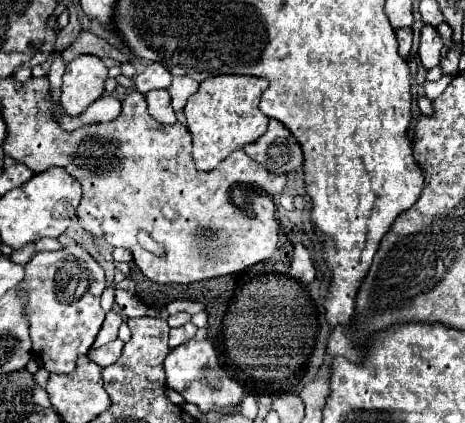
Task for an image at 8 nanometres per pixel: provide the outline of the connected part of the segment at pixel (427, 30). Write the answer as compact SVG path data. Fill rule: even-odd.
M424 25L422 35L420 35L420 47L418 47L418 55L420 61L426 69L432 69L440 63L440 49L444 43L440 43L440 35L436 35L434 27Z

